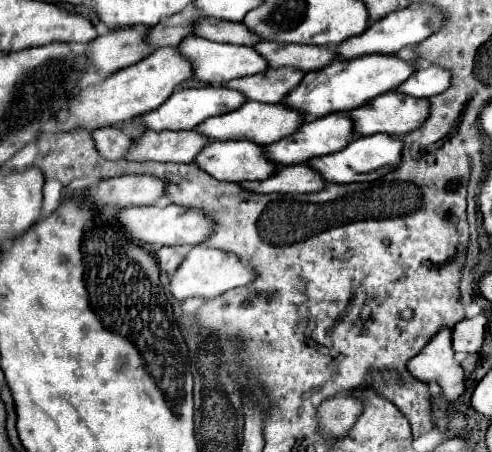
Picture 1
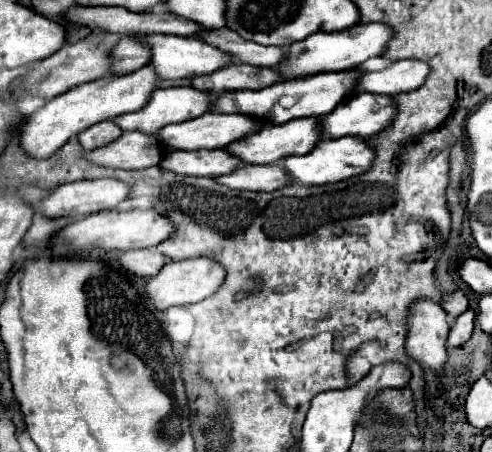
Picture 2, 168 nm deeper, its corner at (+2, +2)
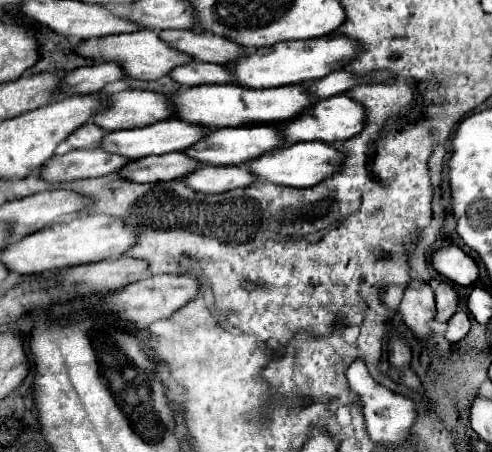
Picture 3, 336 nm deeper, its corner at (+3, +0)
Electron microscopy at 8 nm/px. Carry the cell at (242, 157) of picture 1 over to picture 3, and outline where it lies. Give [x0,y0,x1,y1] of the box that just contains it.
[121,152,197,182]

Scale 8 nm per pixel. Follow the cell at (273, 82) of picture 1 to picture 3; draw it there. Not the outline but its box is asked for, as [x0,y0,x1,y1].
[171,60,233,88]

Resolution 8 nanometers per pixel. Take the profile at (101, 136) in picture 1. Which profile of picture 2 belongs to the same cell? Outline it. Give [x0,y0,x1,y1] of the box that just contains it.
[78,120,122,150]

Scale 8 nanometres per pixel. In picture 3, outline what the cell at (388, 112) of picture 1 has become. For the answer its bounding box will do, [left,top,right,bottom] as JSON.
[283,94,367,144]

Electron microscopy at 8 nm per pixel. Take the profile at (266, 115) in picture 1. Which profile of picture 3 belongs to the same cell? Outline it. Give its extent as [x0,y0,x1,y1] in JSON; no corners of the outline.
[101,118,209,160]

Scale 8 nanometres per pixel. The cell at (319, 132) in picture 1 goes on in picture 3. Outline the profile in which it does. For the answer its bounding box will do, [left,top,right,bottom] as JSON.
[185,124,285,166]

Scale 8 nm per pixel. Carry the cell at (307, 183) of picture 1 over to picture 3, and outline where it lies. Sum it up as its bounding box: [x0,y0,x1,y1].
[183,165,257,194]

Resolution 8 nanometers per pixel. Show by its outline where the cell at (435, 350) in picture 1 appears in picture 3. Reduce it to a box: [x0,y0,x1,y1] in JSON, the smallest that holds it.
[399,284,437,338]

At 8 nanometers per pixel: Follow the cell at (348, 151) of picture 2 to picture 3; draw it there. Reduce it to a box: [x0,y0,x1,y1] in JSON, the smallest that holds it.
[249,142,345,188]

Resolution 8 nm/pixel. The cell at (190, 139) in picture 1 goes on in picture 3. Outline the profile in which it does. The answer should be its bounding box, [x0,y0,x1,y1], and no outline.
[41,148,129,182]

